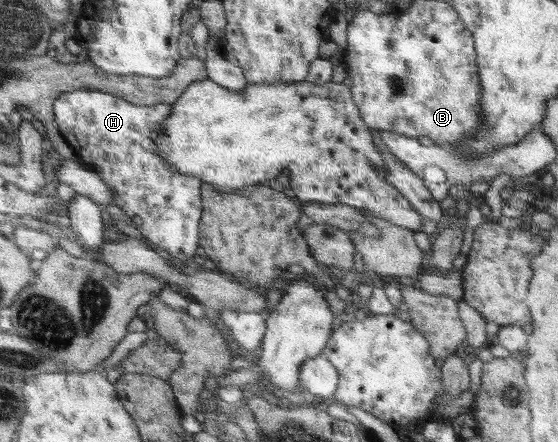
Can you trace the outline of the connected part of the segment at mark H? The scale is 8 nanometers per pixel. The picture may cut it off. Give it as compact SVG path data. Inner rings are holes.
M79 89L63 93L53 103L54 121L58 131L62 134L67 144L76 152L78 160L83 162L87 170L98 174L98 177L116 194L112 198L113 206L121 208L139 229L142 236L153 242L161 249L167 250L175 258L191 261L191 256L197 250L197 226L201 214L201 180L195 176L187 176L168 165L158 151L156 138L161 134L161 122L164 122L173 106L169 103L157 103L156 105L143 106L129 102L120 95L109 94L108 91L97 89Z

